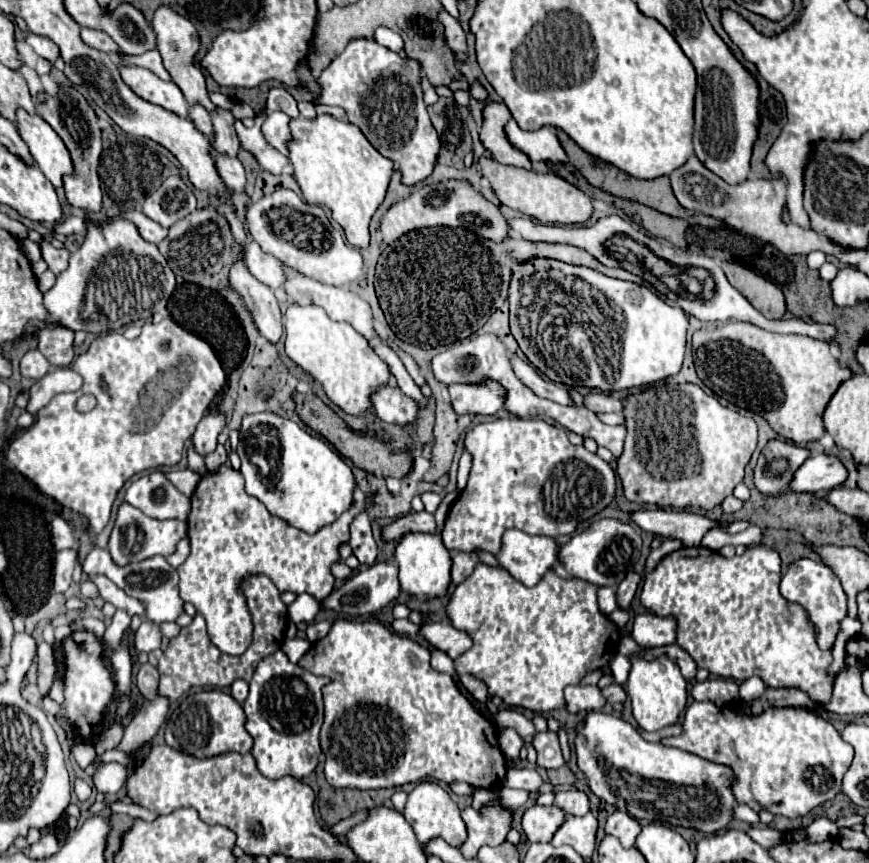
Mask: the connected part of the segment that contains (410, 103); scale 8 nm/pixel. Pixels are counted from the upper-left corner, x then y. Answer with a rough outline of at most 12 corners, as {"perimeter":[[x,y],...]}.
{"perimeter":[[351,40],[313,104],[341,106],[403,184],[425,180],[439,136],[421,64]]}

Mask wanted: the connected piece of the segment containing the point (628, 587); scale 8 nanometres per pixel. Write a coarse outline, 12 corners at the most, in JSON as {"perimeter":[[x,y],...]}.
{"perimeter":[[629,572],[617,588],[617,606],[631,608],[641,574]]}

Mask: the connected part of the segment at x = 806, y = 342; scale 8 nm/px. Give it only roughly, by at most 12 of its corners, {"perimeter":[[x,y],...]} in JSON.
{"perimeter":[[727,322],[697,376],[795,444],[851,378],[827,342]]}

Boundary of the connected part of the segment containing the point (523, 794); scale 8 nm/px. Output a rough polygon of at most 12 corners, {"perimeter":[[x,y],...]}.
{"perimeter":[[503,786],[499,802],[515,810],[529,798],[527,790]]}

